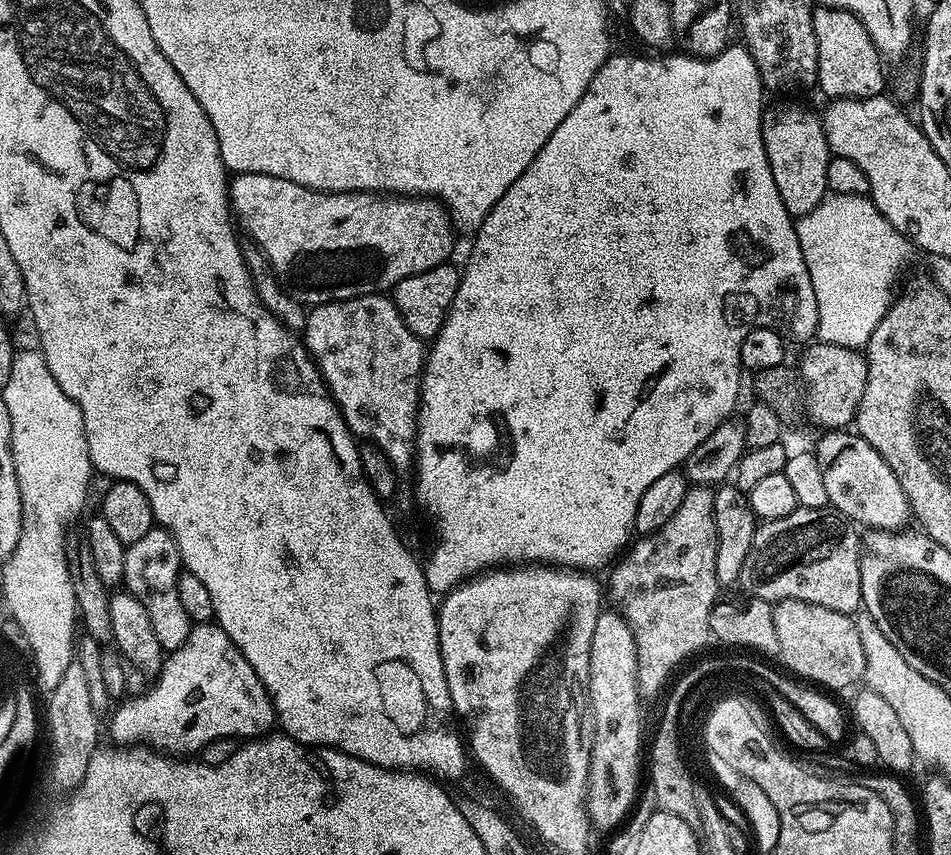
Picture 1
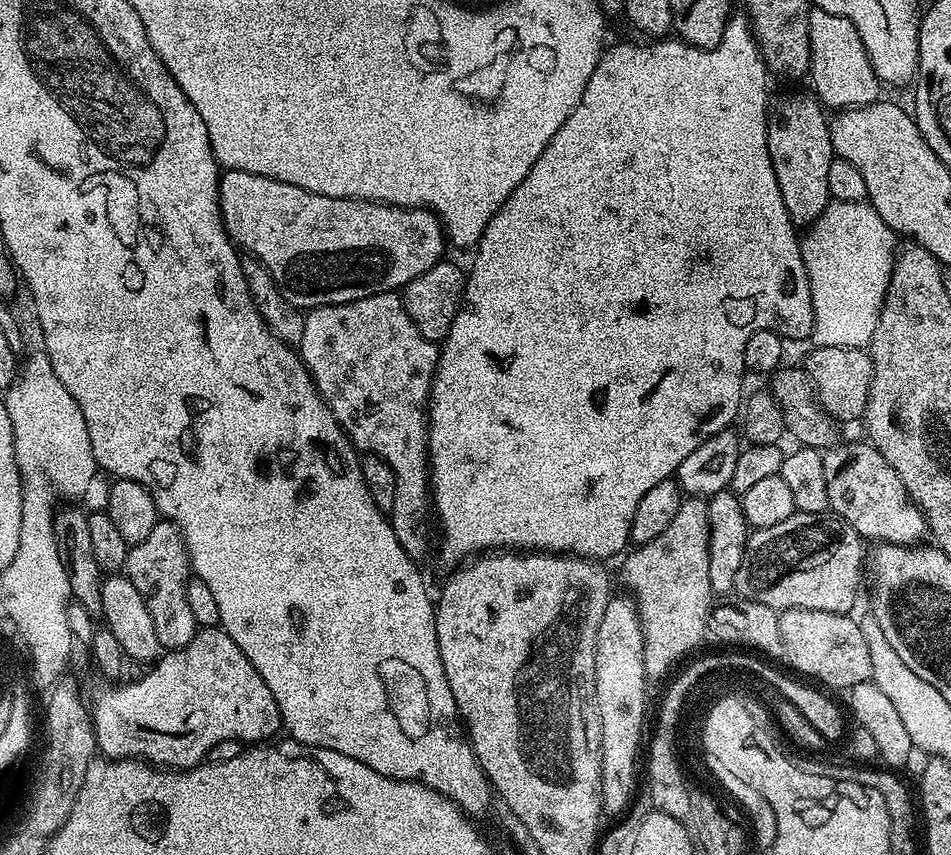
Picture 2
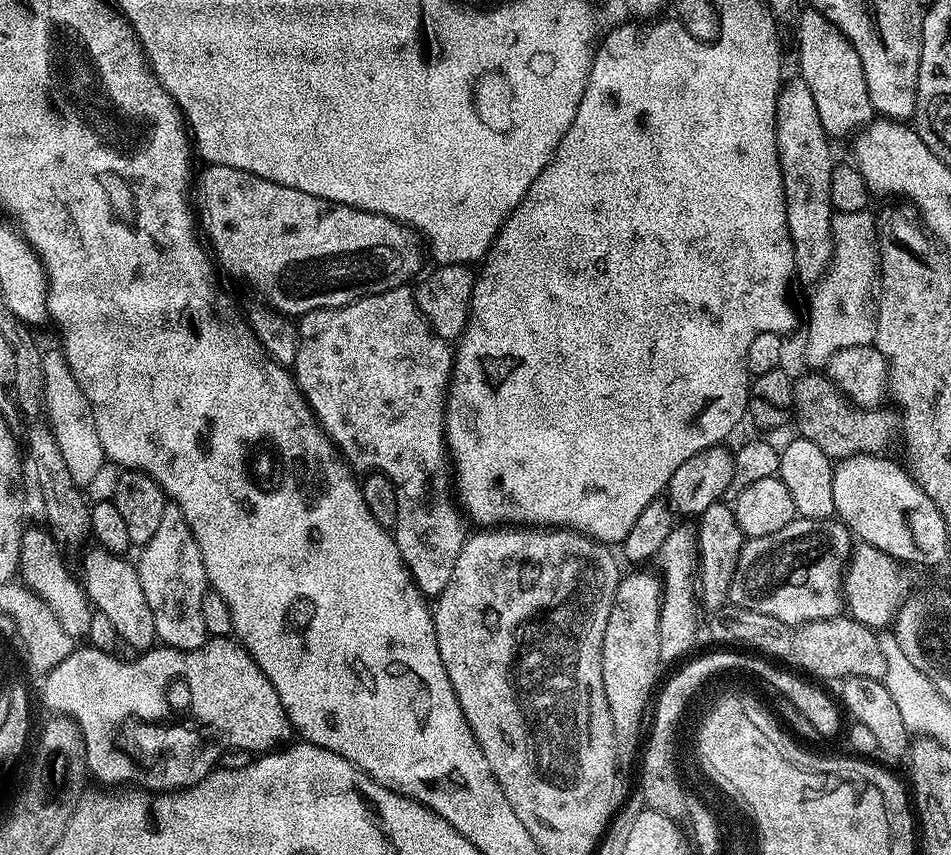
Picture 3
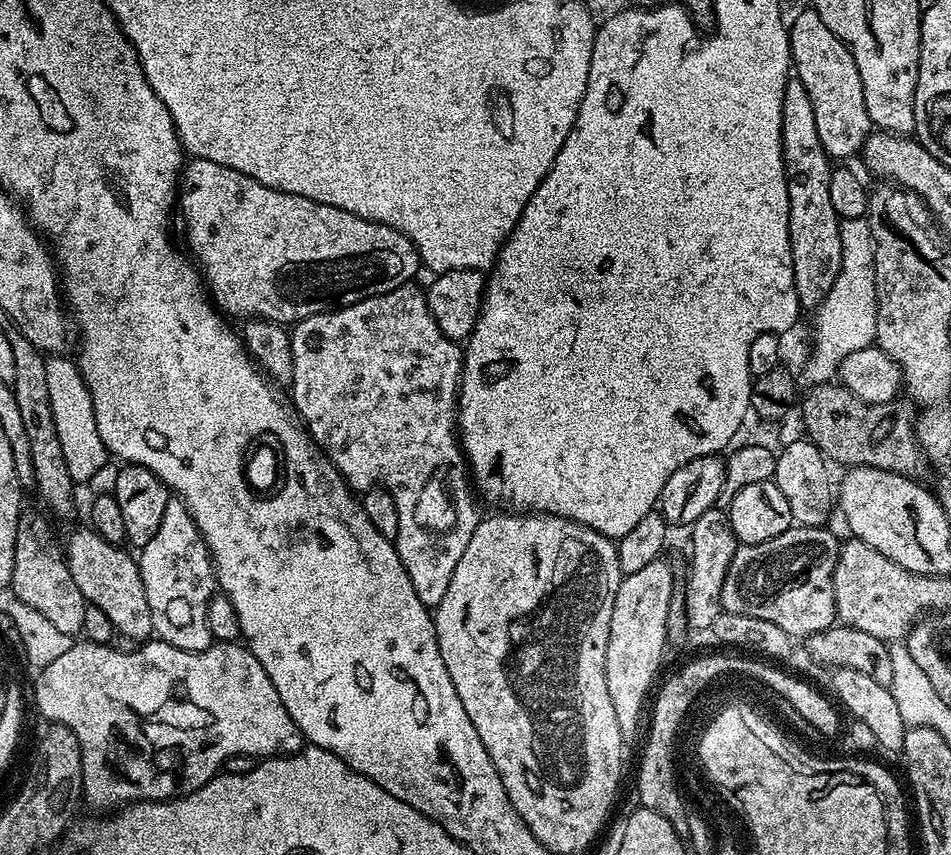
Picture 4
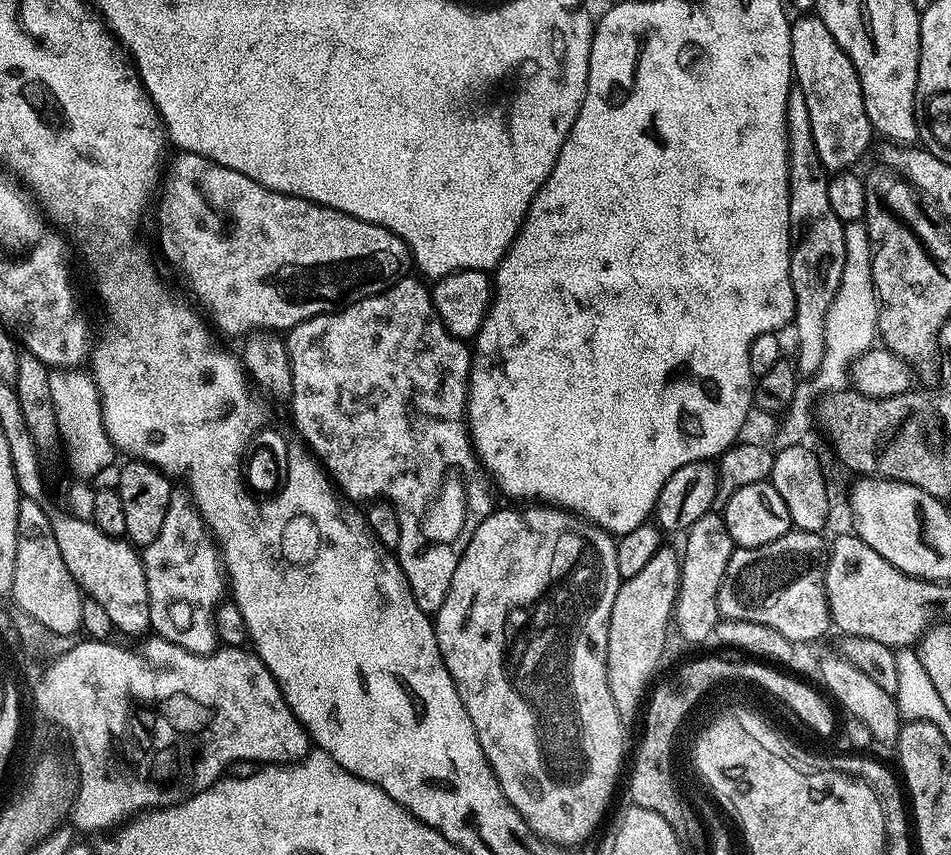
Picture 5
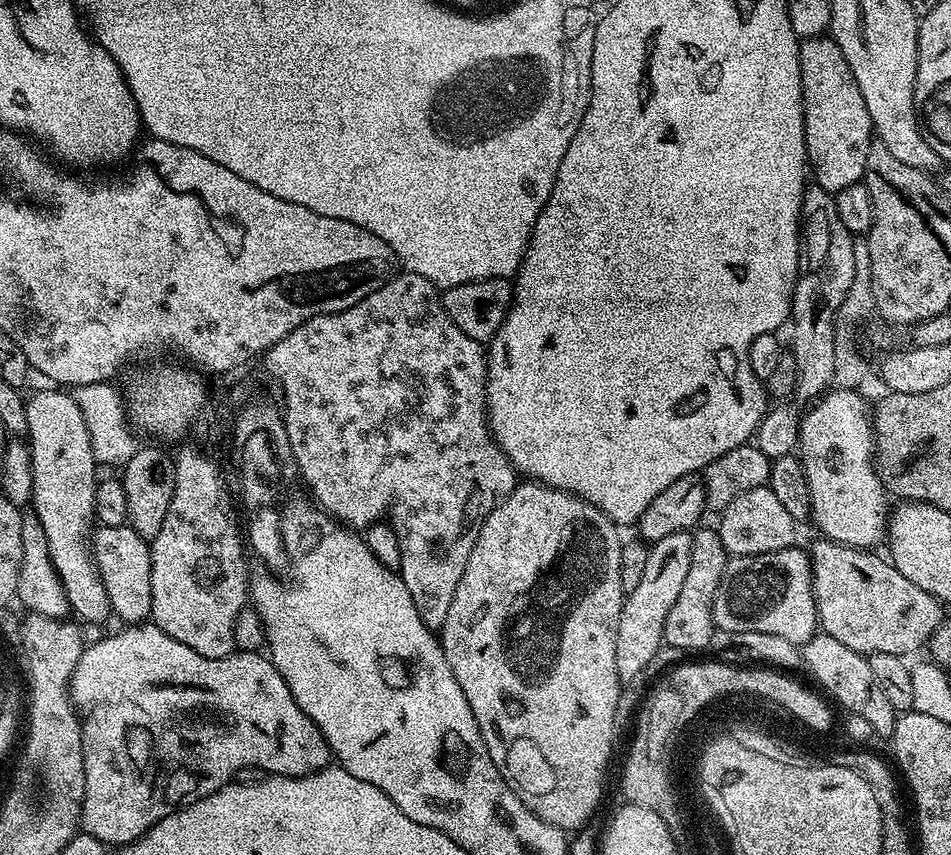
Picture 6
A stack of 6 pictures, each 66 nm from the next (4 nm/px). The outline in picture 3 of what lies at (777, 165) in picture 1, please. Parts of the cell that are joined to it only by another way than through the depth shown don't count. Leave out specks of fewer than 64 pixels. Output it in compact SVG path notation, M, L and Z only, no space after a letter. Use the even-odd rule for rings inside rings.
M798 74L781 85L775 104L775 142L782 170L787 226L794 246L797 279L815 283L832 259L832 217L830 174L835 164L830 138L822 128L814 96Z

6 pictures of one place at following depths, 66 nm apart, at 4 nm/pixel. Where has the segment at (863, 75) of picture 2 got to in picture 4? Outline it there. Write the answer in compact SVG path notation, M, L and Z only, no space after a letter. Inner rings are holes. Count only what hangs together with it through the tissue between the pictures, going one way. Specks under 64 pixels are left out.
M808 6L805 7L805 12L800 12L796 17L791 17L790 27L788 28L788 47L790 49L790 64L794 69L795 79L800 80L806 92L809 94L811 109L814 110L814 121L818 128L818 137L821 139L821 144L824 147L825 153L833 161L836 162L848 162L848 159L852 155L859 153L864 147L864 140L867 138L868 133L873 131L874 125L871 118L868 116L868 111L866 110L866 98L862 94L862 74L858 74L858 66L854 62L854 54L850 54L850 50L844 43L842 43L839 38L834 34L834 30L830 30L830 26L826 26L826 22L822 22L822 18L816 13L815 8Z

